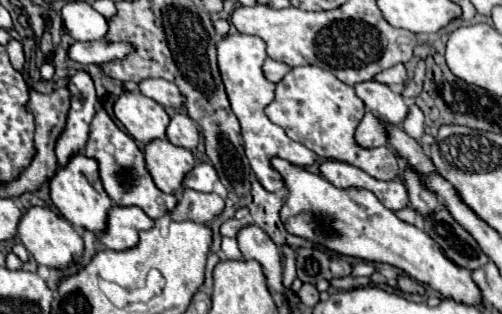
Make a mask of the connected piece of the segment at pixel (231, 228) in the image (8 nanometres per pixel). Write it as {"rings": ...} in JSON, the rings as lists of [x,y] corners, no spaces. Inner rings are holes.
{"rings":[[[230,218],[230,220],[226,220],[226,222],[220,226],[220,234],[222,234],[222,236],[230,236],[230,238],[234,238],[236,232],[240,230],[240,226],[244,226],[244,224],[246,224],[246,220],[242,222],[242,220]]]}

